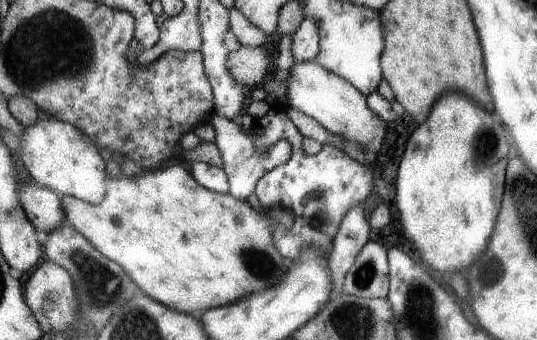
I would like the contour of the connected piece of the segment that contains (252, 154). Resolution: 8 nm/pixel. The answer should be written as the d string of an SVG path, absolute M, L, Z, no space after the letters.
M216 113L206 115L204 122L210 123L216 131L215 142L222 152L223 160L225 161L224 169L229 175L231 185L229 193L241 200L246 200L252 195L256 183L264 177L264 173L268 173L268 171L272 171L275 167L288 162L292 157L293 145L287 139L279 139L271 145L267 152L262 153L257 150L257 135L254 128L245 130L242 124L220 117Z

